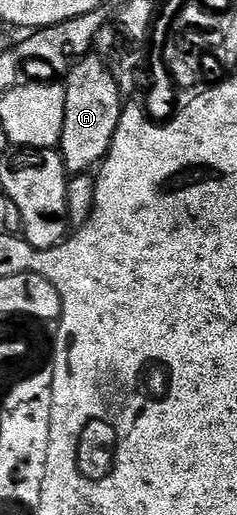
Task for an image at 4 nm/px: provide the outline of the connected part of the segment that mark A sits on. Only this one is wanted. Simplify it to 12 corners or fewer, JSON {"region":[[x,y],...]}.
{"region":[[102,57],[65,73],[67,173],[106,159],[122,121],[123,89]]}

